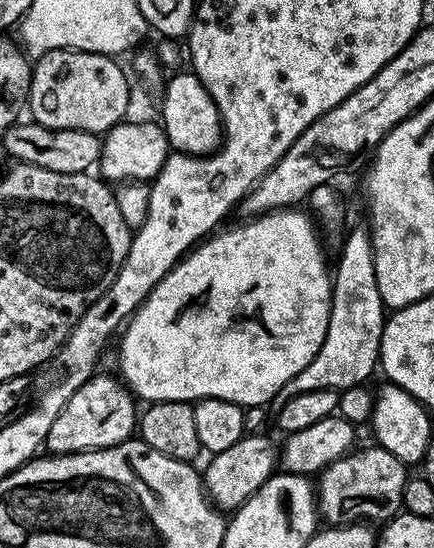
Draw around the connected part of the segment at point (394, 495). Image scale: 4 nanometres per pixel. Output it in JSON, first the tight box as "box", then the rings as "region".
{"box":[316,444,407,526],"region":[[[370,444],[367,450],[358,448],[345,454],[317,475],[316,497],[321,517],[325,521],[327,518],[330,526],[352,526],[363,520],[370,524],[389,522],[403,509],[406,470],[407,463],[377,444]]]}

